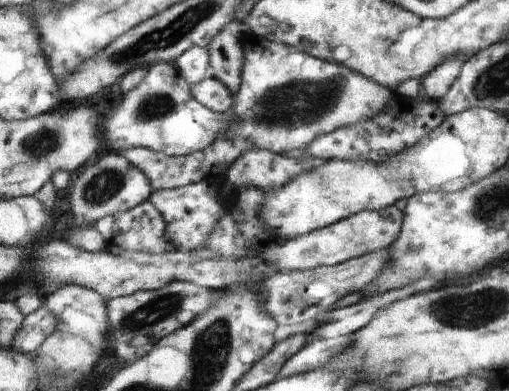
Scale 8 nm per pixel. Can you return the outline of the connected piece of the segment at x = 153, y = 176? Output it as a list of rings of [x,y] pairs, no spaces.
[[[132,147],[122,152],[126,160],[141,170],[149,178],[153,190],[177,189],[192,183],[200,182],[204,176],[201,171],[202,151],[196,151],[184,156],[168,156],[163,152],[156,152],[146,147]]]

